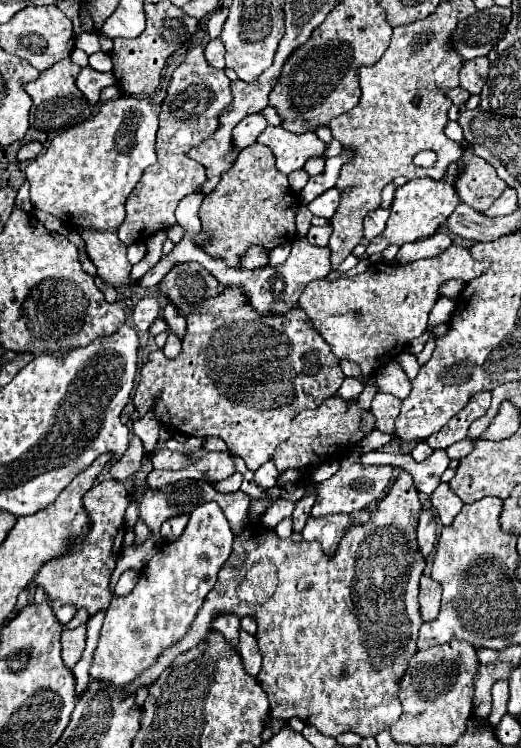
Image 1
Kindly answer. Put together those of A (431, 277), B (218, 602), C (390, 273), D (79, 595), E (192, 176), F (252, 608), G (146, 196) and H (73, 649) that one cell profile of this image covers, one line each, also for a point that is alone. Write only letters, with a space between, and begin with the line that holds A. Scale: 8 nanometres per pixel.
A C
B F
D
E G
H

